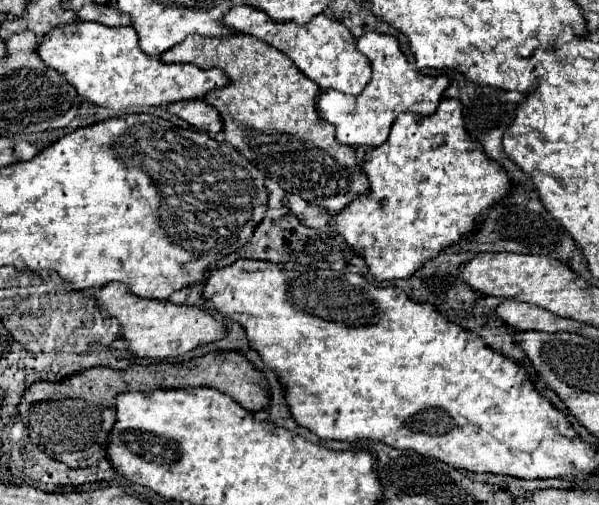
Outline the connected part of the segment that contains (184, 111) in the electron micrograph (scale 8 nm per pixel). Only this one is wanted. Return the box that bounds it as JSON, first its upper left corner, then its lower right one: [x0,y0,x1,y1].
[168,99,222,135]

